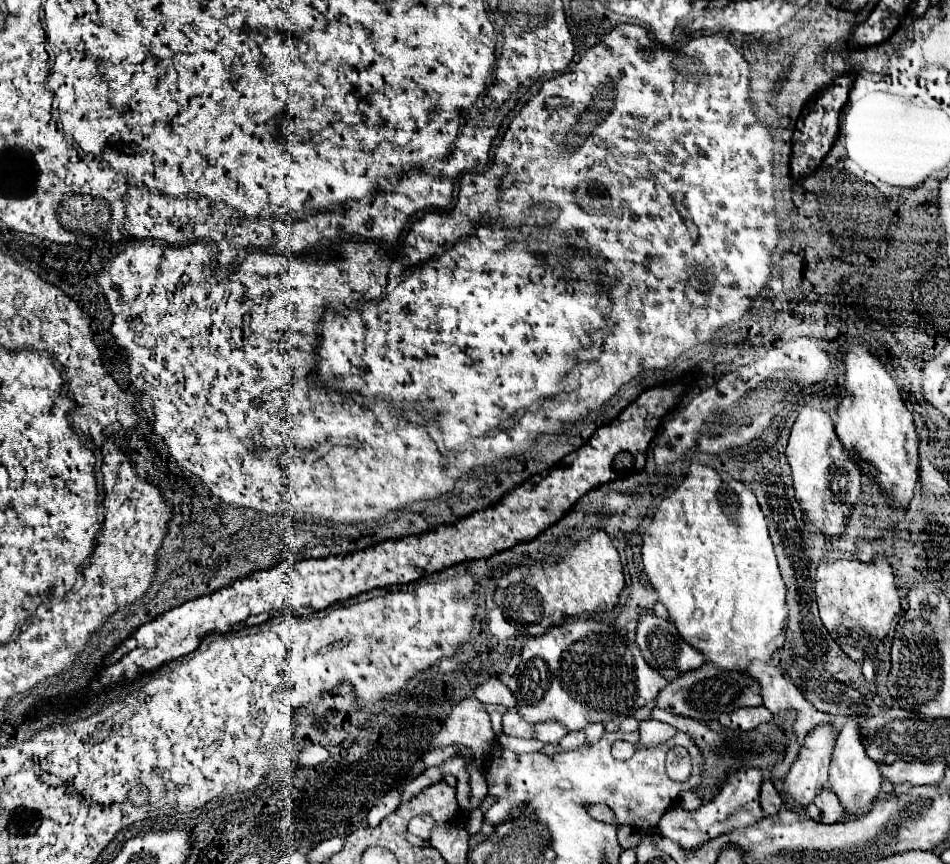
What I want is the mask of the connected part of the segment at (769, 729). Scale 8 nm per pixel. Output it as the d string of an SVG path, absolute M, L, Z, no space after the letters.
M657 708L653 710L653 718L659 720L659 722L667 722L667 724L675 726L679 732L687 732L693 738L695 746L701 750L701 754L703 754L703 774L701 774L703 782L693 794L699 796L703 802L713 800L713 796L719 792L719 788L727 782L729 774L737 772L739 764L749 766L749 768L767 770L767 768L771 768L777 762L783 760L783 754L785 754L785 748L787 748L785 732L775 722L763 722L763 724L757 726L757 730L747 730L747 732L741 732L741 734L727 736L723 732L713 732L711 728L707 728L705 724L701 724L697 720L689 720L689 718L683 718L683 716L673 716L673 714L661 712Z

